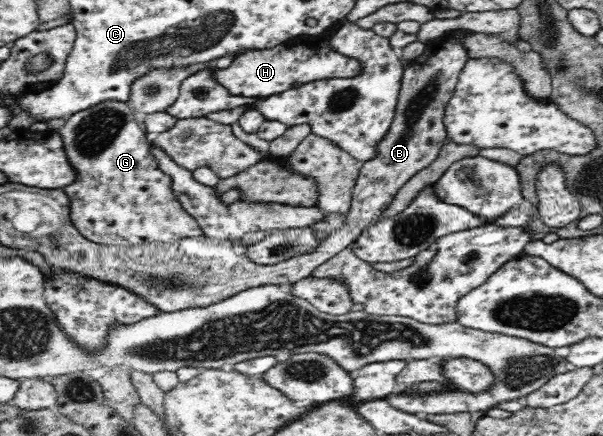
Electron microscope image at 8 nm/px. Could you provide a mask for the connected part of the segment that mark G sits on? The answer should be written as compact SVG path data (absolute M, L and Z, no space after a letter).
M104 100L67 118L59 132L63 149L75 170L73 184L63 188L70 197L70 221L90 242L106 246L138 246L138 244L166 244L182 238L204 236L194 218L178 203L171 189L171 178L158 168L151 154L149 134L139 115L126 102Z

